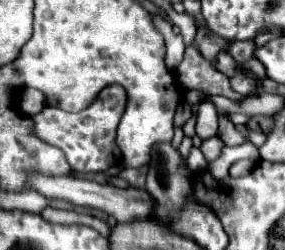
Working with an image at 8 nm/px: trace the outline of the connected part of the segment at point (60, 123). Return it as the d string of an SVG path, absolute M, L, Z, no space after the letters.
M107 86L101 90L97 100L73 114L65 112L55 106L45 106L39 114L31 116L33 118L33 132L39 136L39 140L45 140L47 144L53 144L55 148L61 148L65 154L69 166L73 172L105 172L111 166L121 162L121 150L115 144L115 130L119 124L119 118L125 108L125 90L121 86Z

